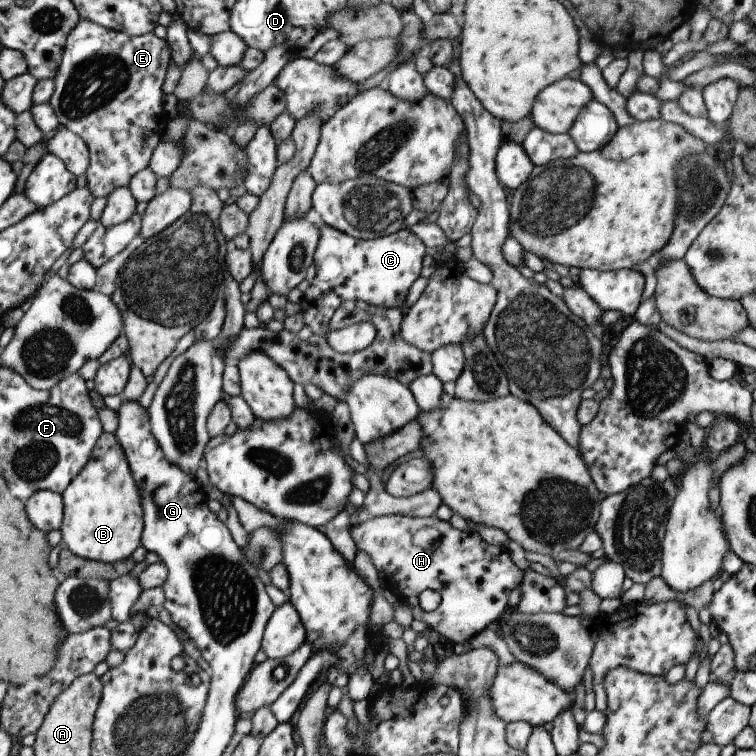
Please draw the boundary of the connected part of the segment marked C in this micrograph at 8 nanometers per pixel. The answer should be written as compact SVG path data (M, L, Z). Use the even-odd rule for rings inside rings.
M316 221L320 229L312 262L315 275L300 302L303 322L313 335L321 336L331 315L345 301L362 300L374 307L401 308L407 289L419 277L428 250L408 227L374 239L355 240L340 230Z

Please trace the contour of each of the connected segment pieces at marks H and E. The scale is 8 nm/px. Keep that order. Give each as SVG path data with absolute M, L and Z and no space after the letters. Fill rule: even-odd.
M381 515L349 527L349 534L358 549L363 550L377 571L387 574L387 586L395 590L395 595L409 606L412 618L421 620L429 629L437 631L456 644L469 648L467 644L475 635L493 623L507 607L507 594L521 584L524 571L520 570L507 555L502 546L487 544L471 526L465 531L455 529L449 521L442 521L435 515L430 517L410 517L407 515ZM422 590L436 590L441 594L441 602L429 612L423 611L417 603Z
M79 19L66 36L61 62L52 78L54 91L48 100L58 124L79 136L88 150L86 187L95 197L106 197L112 190L127 187L130 178L148 162L169 120L163 108L162 84L170 61L166 40L151 33L138 37L109 30L97 23Z

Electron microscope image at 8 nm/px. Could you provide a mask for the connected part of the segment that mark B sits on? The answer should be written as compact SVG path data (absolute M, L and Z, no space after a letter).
M102 431L87 462L60 495L63 503L61 542L75 556L113 564L130 557L140 545L144 522L138 486L114 434Z

